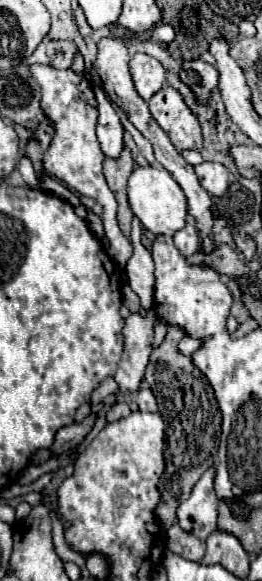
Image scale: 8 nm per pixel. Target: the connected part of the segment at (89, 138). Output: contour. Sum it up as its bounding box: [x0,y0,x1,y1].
[29,64,131,268]

